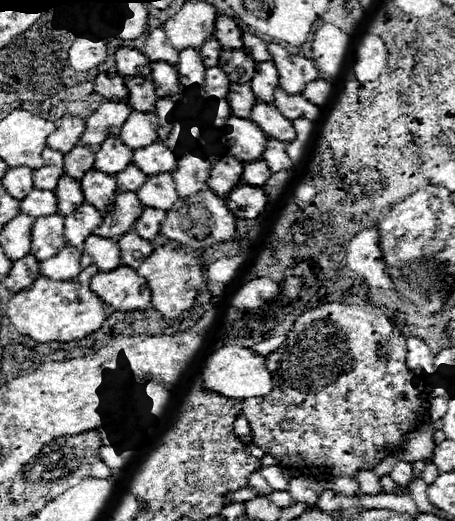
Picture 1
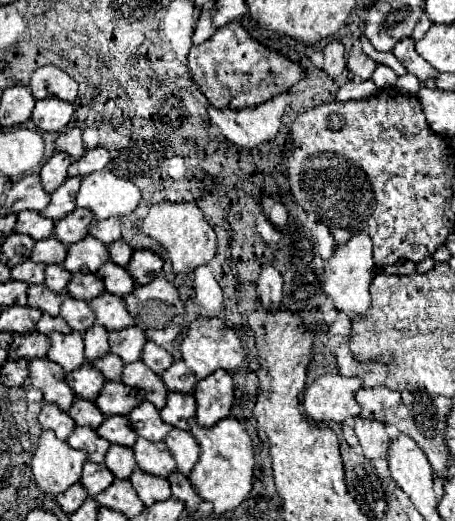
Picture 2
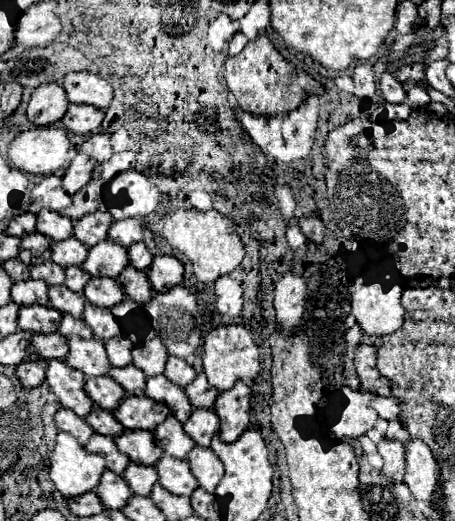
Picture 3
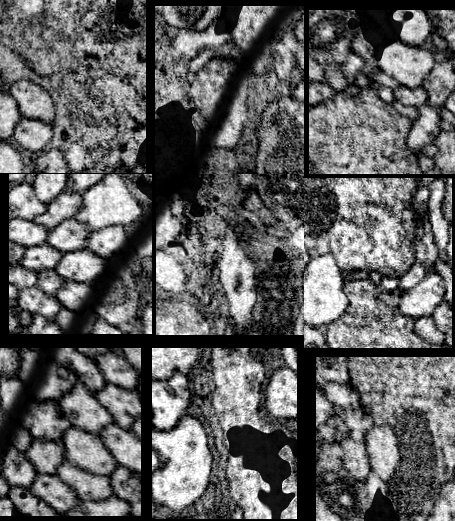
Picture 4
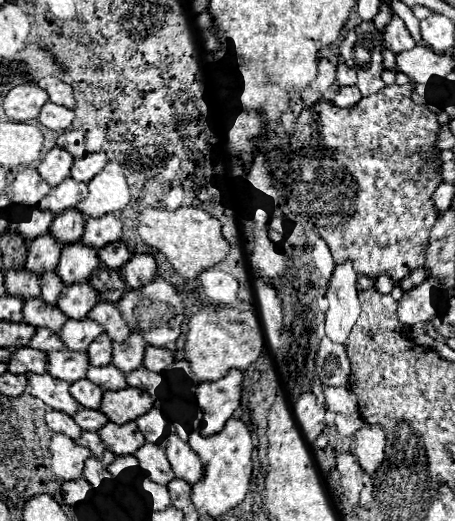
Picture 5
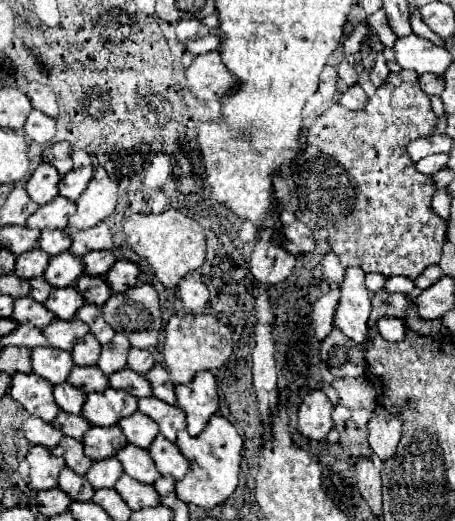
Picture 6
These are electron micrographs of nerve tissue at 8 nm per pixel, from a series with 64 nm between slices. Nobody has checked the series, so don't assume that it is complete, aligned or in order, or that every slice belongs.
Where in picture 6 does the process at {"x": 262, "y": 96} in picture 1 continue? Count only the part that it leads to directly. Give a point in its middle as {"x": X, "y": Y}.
{"x": 19, "y": 240}

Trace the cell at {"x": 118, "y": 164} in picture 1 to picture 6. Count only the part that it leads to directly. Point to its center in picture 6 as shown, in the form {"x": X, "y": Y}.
{"x": 70, "y": 399}

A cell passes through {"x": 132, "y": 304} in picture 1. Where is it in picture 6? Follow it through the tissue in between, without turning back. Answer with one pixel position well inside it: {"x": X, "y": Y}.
{"x": 200, "y": 399}

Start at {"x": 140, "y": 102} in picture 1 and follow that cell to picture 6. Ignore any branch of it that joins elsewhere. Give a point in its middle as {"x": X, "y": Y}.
{"x": 13, "y": 360}

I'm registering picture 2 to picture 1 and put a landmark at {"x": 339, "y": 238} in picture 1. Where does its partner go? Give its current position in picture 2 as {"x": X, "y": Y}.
{"x": 227, "y": 147}

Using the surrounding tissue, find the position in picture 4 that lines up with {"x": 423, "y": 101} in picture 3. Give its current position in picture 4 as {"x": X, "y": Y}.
{"x": 353, "y": 83}

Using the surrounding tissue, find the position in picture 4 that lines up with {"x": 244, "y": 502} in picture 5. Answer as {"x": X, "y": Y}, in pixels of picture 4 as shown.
{"x": 203, "y": 493}

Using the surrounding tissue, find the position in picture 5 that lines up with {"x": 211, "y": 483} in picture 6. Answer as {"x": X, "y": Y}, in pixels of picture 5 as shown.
{"x": 219, "y": 489}

